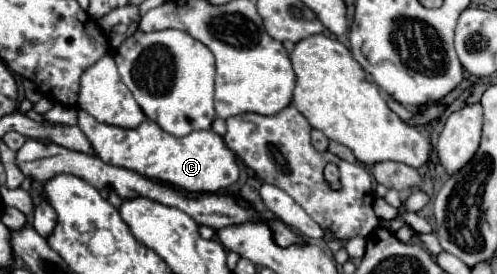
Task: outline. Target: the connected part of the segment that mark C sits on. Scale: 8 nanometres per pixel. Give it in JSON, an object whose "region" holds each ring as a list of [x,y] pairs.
{"region":[[[77,111],[79,129],[87,135],[95,155],[101,161],[117,167],[131,169],[143,177],[167,181],[185,191],[221,191],[239,179],[239,167],[235,155],[225,145],[223,137],[213,131],[193,131],[185,137],[173,137],[165,133],[155,121],[143,121],[137,129],[123,129],[97,123],[87,111]]]}

